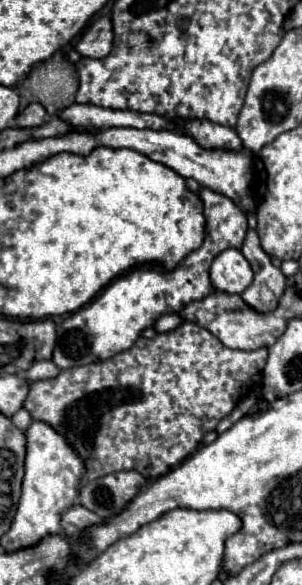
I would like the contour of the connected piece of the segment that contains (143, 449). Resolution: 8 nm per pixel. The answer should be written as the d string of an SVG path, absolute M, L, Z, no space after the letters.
M184 322L172 332L156 334L150 340L140 338L130 350L114 354L108 360L66 368L56 378L34 382L24 408L34 420L48 422L68 438L86 462L84 482L120 470L136 470L148 480L156 480L198 450L204 434L212 432L218 422L234 410L238 398L244 398L250 392L250 378L260 374L264 364L266 348L252 352L230 350L206 328L194 322Z

